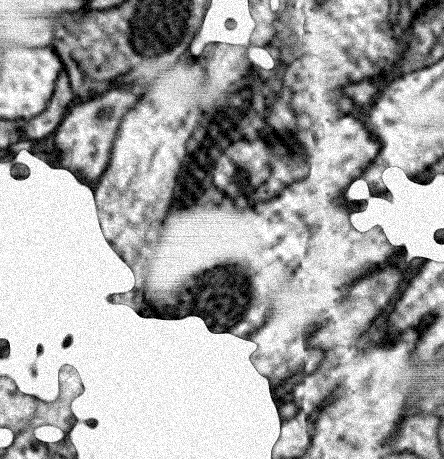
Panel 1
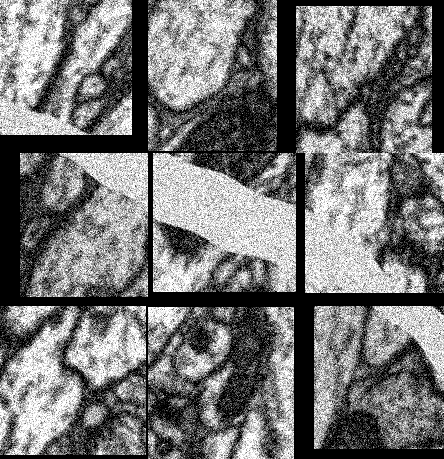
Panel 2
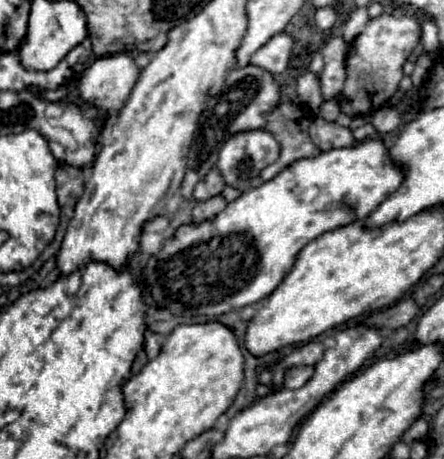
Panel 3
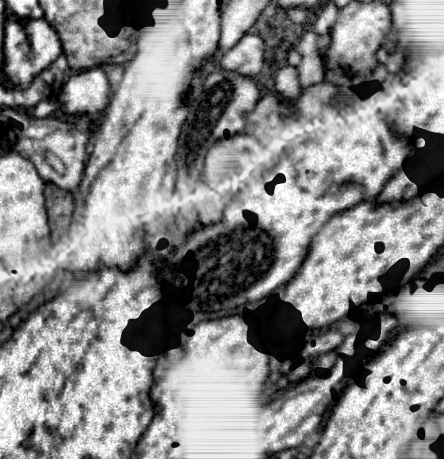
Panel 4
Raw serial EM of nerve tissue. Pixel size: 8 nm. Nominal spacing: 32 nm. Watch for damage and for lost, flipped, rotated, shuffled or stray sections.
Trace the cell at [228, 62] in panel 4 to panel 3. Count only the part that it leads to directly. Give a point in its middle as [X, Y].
[275, 56]

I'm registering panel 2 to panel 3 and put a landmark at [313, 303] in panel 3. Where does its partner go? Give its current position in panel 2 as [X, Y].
[114, 212]

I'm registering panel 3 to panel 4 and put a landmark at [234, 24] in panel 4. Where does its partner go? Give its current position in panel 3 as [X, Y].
[262, 24]

